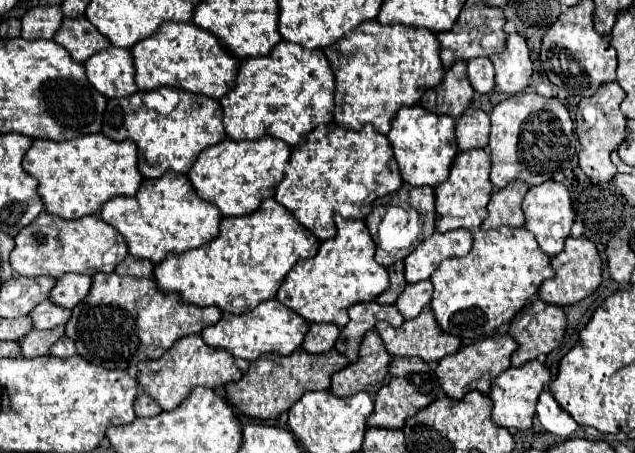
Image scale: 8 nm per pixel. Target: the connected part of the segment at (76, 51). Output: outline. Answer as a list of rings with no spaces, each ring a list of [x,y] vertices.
[[[85,16],[65,18],[53,40],[81,64],[93,54],[109,48],[109,40]]]

